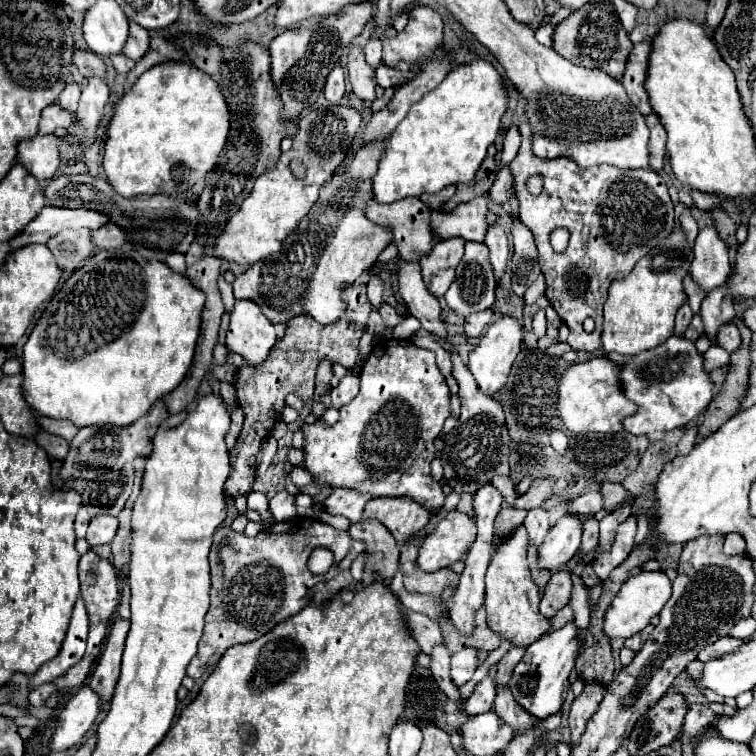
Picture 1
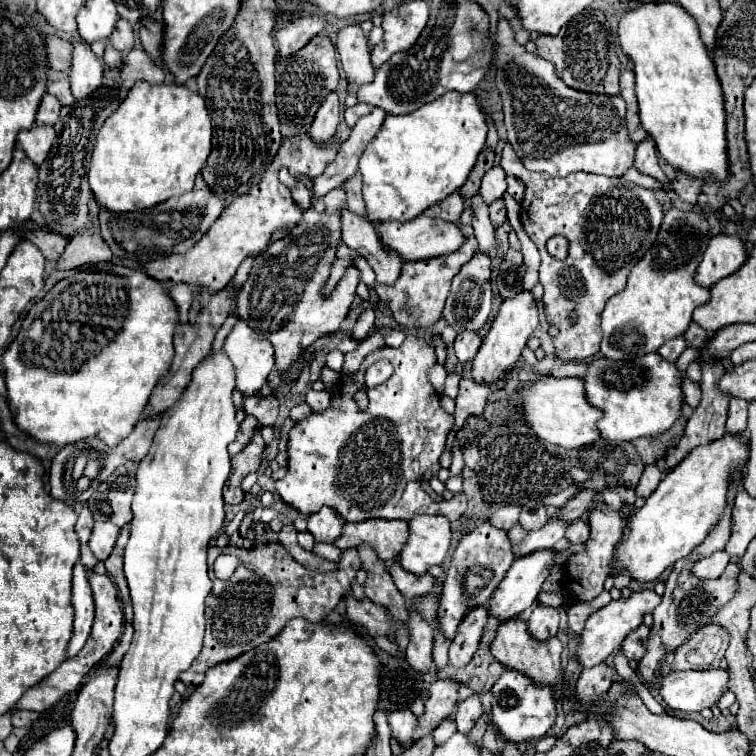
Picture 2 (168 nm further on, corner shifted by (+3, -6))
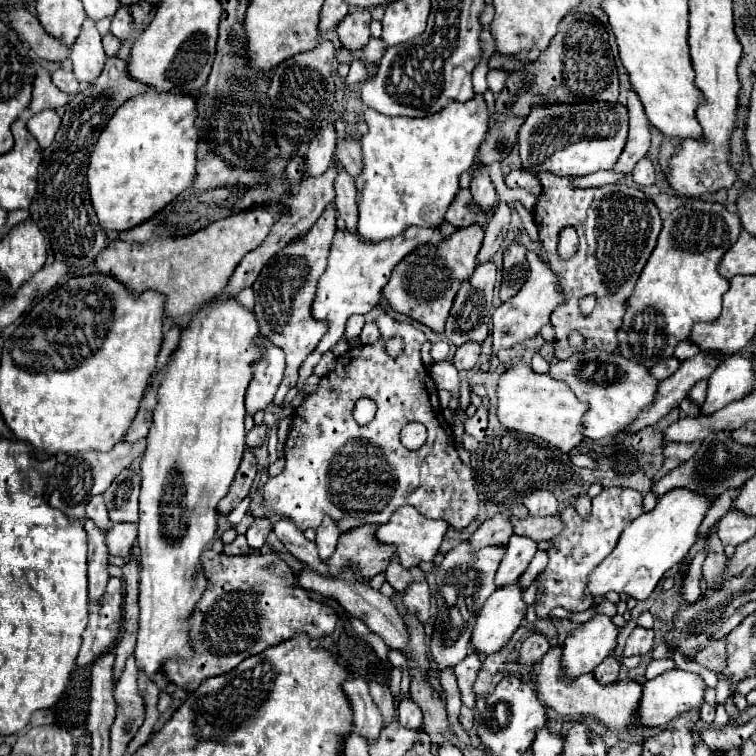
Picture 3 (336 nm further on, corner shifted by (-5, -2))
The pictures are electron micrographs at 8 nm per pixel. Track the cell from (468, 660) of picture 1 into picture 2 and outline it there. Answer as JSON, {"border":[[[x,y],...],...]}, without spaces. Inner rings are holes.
{"border":[[[436,680],[430,686],[424,700],[424,714],[418,716],[418,738],[414,738],[414,742],[424,738],[426,734],[432,734],[438,724],[452,714],[458,702],[458,690],[460,684],[452,680]]]}

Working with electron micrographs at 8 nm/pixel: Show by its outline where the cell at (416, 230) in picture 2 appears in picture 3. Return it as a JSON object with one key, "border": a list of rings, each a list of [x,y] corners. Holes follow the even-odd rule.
{"border":[[[408,226],[402,234],[394,236],[394,238],[386,238],[382,242],[360,242],[356,236],[348,234],[348,232],[336,232],[332,248],[330,248],[330,256],[328,256],[328,268],[322,274],[322,278],[318,280],[318,292],[314,298],[314,306],[312,306],[312,314],[318,320],[326,320],[330,324],[326,336],[320,340],[312,354],[303,362],[299,370],[298,384],[291,388],[283,402],[284,409],[278,415],[274,427],[271,429],[268,438],[268,458],[270,464],[278,459],[277,454],[277,431],[280,421],[294,412],[291,406],[292,400],[297,396],[307,379],[313,375],[315,366],[319,363],[319,359],[325,352],[332,350],[332,346],[336,346],[336,342],[342,338],[344,334],[344,326],[346,320],[352,314],[366,314],[370,312],[378,300],[380,300],[380,290],[384,288],[384,284],[390,280],[390,274],[394,270],[394,266],[404,260],[410,252],[414,252],[416,248],[424,246],[424,244],[442,244],[446,238],[442,236],[440,228],[424,228],[424,226]]]}

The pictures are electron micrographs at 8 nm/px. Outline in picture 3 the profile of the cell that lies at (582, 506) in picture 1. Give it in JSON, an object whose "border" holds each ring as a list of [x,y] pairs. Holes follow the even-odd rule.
{"border":[[[512,534],[510,542],[506,546],[506,556],[502,558],[502,564],[496,572],[496,586],[504,586],[504,584],[518,580],[520,574],[530,564],[530,560],[534,558],[536,550],[538,550],[538,546],[532,538]]]}

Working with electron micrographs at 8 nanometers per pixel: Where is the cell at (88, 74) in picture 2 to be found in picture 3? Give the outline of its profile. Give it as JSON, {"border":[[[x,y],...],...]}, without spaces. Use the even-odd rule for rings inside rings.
{"border":[[[86,18],[82,24],[82,32],[72,44],[70,60],[74,64],[74,76],[80,82],[92,82],[102,74],[106,64],[106,52],[102,48],[102,38],[96,30],[96,24]]]}

